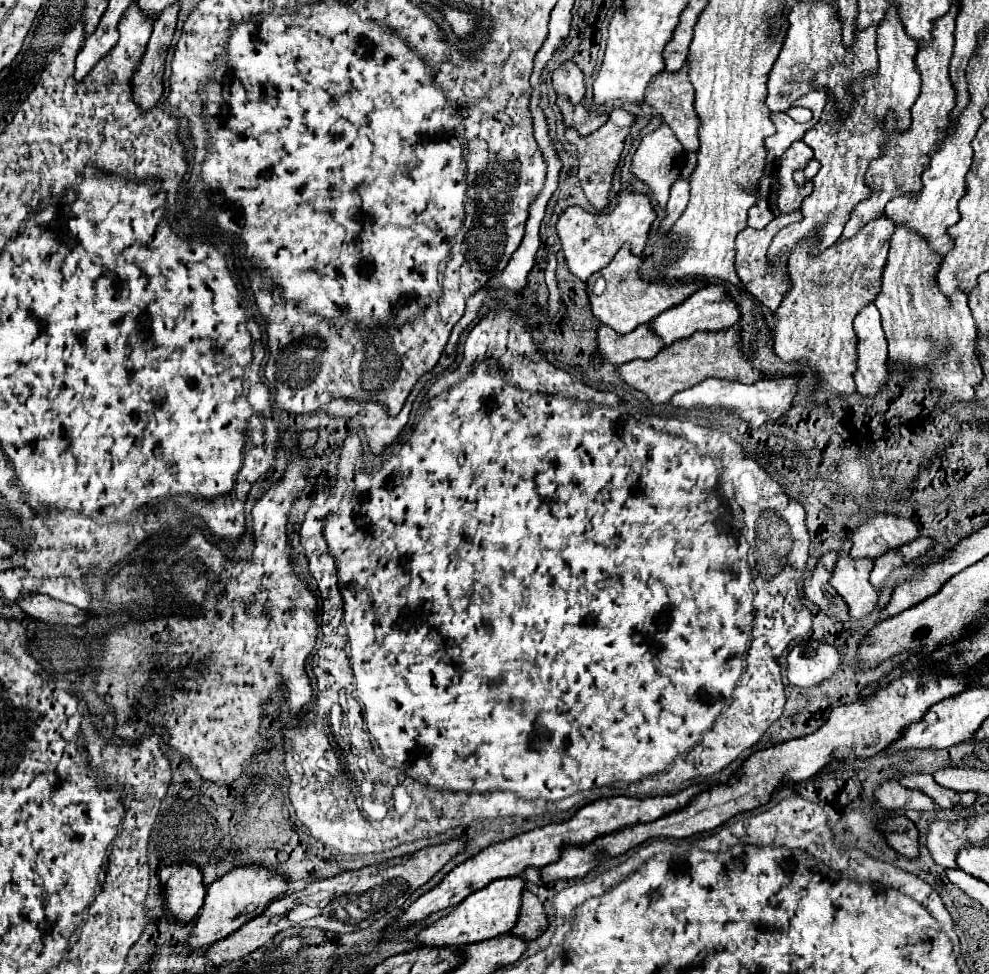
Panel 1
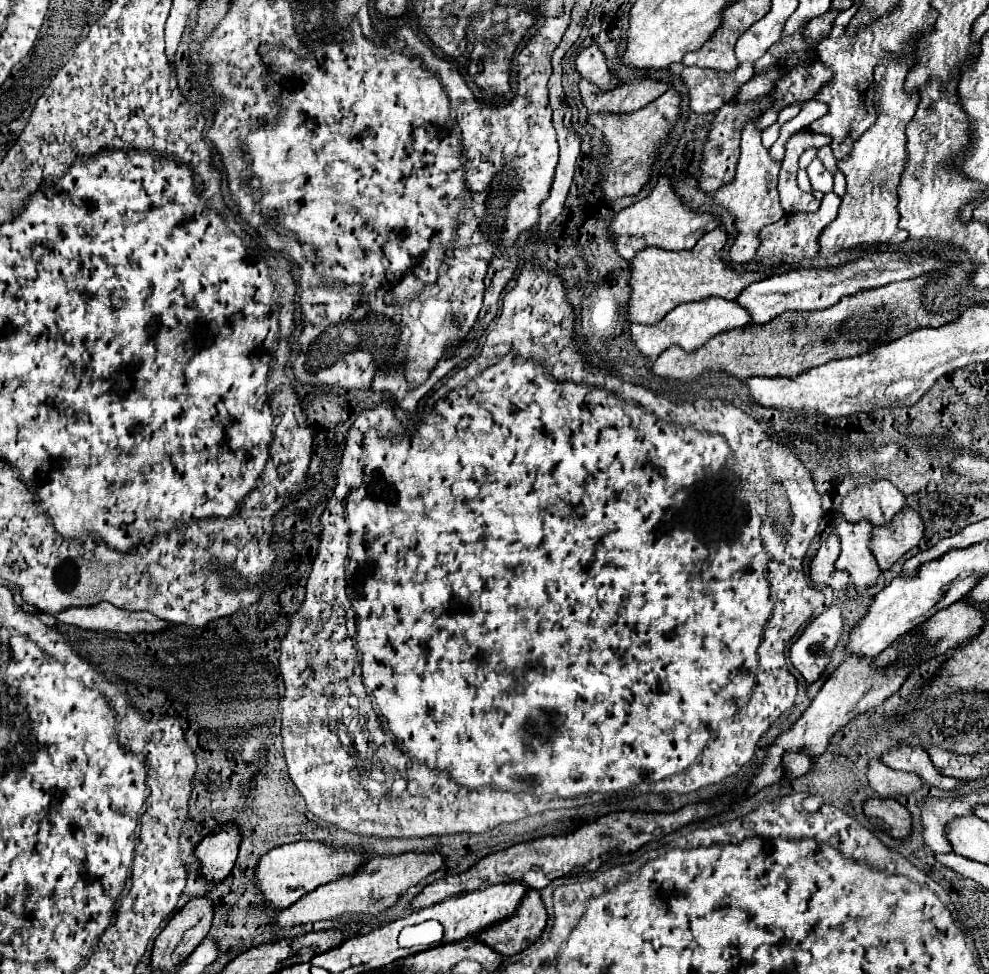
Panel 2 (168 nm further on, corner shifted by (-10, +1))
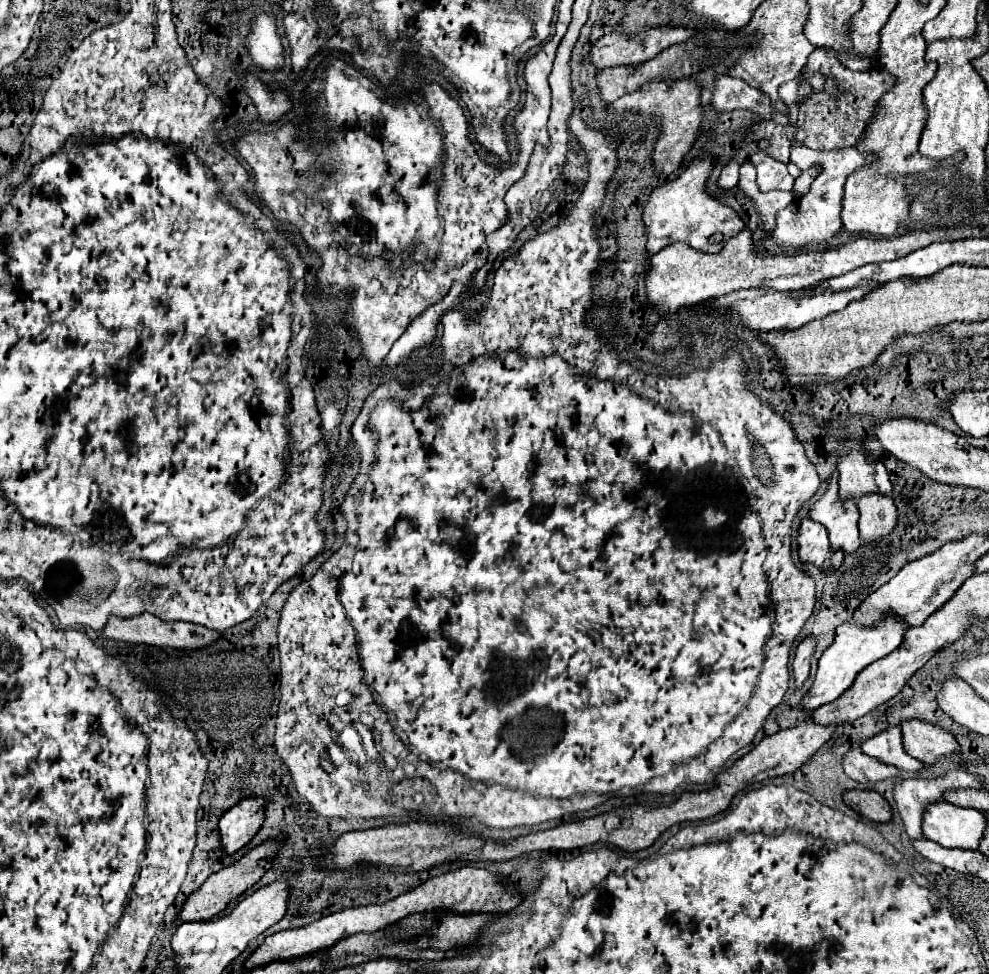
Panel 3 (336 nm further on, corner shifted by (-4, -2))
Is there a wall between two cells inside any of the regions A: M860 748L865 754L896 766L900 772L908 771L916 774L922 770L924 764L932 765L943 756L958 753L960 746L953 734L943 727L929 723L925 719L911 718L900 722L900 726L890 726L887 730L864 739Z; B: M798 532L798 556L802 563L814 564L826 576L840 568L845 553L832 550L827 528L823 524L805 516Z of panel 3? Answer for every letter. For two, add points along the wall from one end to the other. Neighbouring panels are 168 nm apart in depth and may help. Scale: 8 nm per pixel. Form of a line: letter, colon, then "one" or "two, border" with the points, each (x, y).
A: two, border (900, 726), (902, 748), (906, 753), (924, 763)
B: one

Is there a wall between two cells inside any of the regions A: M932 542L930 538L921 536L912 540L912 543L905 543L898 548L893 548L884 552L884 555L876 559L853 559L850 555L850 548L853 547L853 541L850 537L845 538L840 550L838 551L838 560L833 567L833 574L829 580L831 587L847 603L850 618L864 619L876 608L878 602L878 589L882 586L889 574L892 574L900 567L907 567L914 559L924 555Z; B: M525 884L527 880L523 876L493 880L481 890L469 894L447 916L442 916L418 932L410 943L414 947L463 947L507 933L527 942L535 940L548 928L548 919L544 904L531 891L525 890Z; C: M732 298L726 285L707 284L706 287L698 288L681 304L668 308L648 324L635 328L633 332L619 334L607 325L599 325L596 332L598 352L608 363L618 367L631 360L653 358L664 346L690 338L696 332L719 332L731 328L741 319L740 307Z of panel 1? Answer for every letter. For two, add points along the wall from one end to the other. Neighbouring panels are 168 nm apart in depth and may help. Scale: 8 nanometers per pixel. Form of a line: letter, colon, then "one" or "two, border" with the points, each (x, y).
A: two, border (873, 559), (868, 579), (877, 589)
B: two, border (524, 888), (521, 893), (517, 919), (508, 932)
C: two, border (649, 323), (649, 327), (666, 345)

